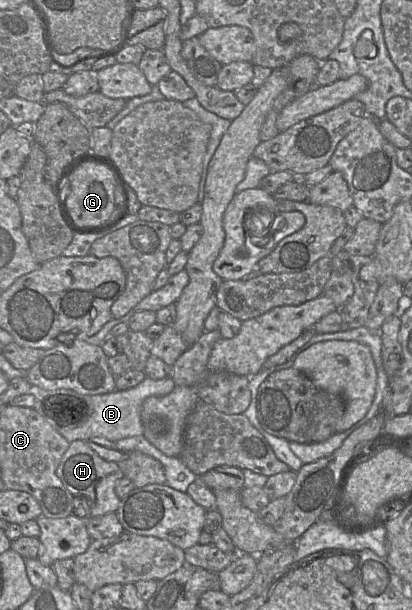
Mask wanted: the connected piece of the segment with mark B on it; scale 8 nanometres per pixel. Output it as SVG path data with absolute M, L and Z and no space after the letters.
M171 377L163 379L145 379L137 386L124 390L115 390L111 393L97 395L82 395L70 389L55 390L59 394L71 395L82 399L88 405L88 411L83 420L68 424L66 426L58 426L53 424L55 430L60 433L69 443L77 440L87 440L90 438L105 438L110 441L118 441L127 439L127 437L137 437L143 435L143 425L141 422L140 411L144 400L151 396L165 396L172 392L175 383Z

